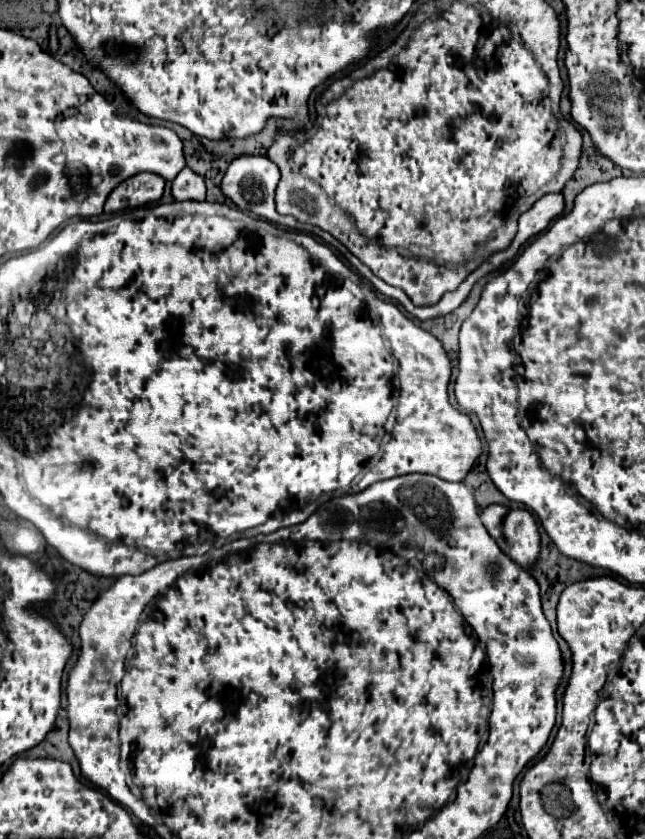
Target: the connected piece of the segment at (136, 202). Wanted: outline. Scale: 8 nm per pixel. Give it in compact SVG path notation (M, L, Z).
M151 172L135 174L127 180L123 180L107 198L105 212L121 212L127 208L145 206L151 202L157 202L163 196L165 180Z

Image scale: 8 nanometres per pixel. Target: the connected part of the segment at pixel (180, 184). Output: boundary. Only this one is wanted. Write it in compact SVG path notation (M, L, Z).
M183 168L173 180L171 192L175 200L205 200L205 182L191 168Z

